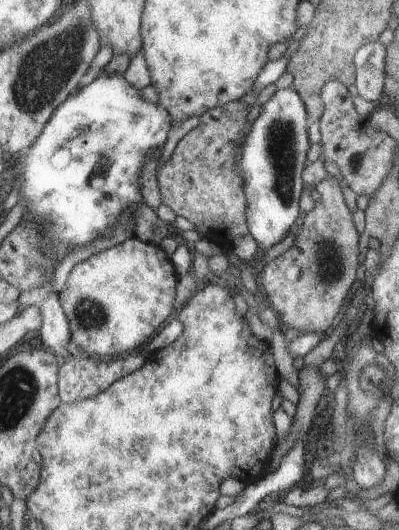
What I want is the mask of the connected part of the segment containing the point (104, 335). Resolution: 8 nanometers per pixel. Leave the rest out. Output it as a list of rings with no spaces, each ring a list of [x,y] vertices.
[[[126,239],[76,263],[59,292],[68,317],[73,349],[79,355],[116,358],[148,343],[160,324],[175,316],[175,286],[179,276],[170,257],[158,245]]]

